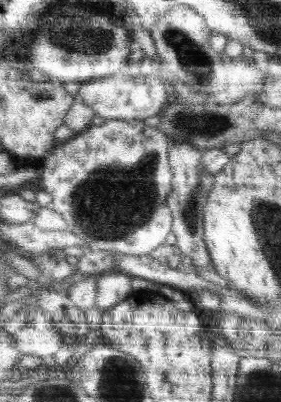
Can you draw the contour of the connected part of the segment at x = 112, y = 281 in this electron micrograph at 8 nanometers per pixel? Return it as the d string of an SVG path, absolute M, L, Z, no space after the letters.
M118 270L98 276L96 316L104 309L113 308L116 304L127 300L138 286L134 278Z

